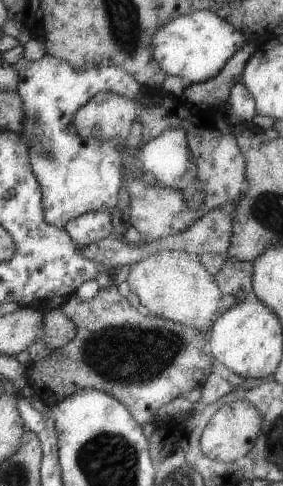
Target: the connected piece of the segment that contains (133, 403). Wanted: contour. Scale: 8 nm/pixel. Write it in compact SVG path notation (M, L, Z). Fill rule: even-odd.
M112 282L99 288L89 300L79 300L76 295L72 295L59 310L67 314L77 326L73 340L65 346L53 349L51 356L32 363L26 374L32 394L38 396L48 408L52 409L54 404L59 404L76 391L91 388L114 397L129 410L138 424L146 424L157 420L156 412L160 407L174 400L178 394L202 386L210 375L213 359L206 351L210 328L201 332L149 313L143 316L117 292Z

